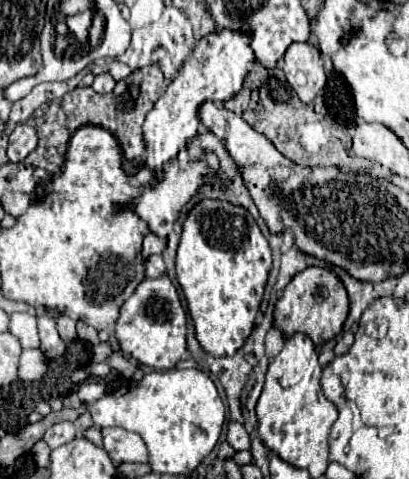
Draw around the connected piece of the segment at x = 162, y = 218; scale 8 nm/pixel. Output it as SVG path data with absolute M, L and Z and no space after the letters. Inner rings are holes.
M207 154L207 158L203 162L189 162L185 170L179 168L177 160L171 160L165 164L165 178L161 182L153 182L151 188L143 190L139 202L137 202L137 208L135 208L135 214L147 222L149 230L153 234L157 234L159 238L167 238L167 234L173 230L173 224L179 216L179 210L181 206L197 192L197 188L205 182L205 174L207 172L213 172L213 170L219 170L219 162L215 158L215 154Z

